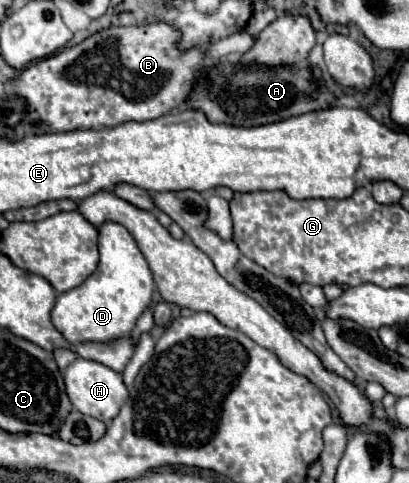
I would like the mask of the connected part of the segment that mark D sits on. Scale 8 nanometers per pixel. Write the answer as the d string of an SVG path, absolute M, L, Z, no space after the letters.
M104 222L98 226L100 262L96 272L80 286L60 294L52 308L54 328L70 342L106 342L128 336L138 316L150 306L154 280L146 266L144 254L138 250L132 234L118 222Z

